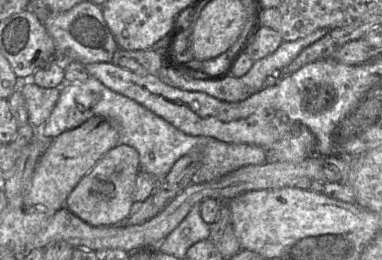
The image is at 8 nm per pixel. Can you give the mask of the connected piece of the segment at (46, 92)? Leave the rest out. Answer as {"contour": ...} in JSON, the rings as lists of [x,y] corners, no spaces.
{"contour":[[[22,83],[18,88],[26,103],[28,123],[35,128],[44,124],[57,103],[60,89],[43,88],[34,83]]]}

